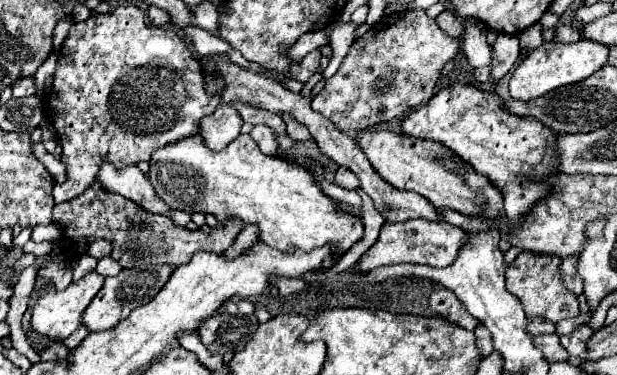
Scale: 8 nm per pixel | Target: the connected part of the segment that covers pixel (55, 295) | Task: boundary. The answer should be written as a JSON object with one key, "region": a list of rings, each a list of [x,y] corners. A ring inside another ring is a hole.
{"region":[[[88,273],[86,277],[82,277],[80,281],[72,281],[64,291],[56,291],[56,289],[48,289],[42,297],[38,297],[36,305],[32,307],[32,329],[42,335],[48,337],[52,341],[64,341],[68,335],[72,335],[82,323],[82,311],[86,309],[86,305],[94,299],[94,295],[100,291],[104,283],[104,277],[98,273]]]}

